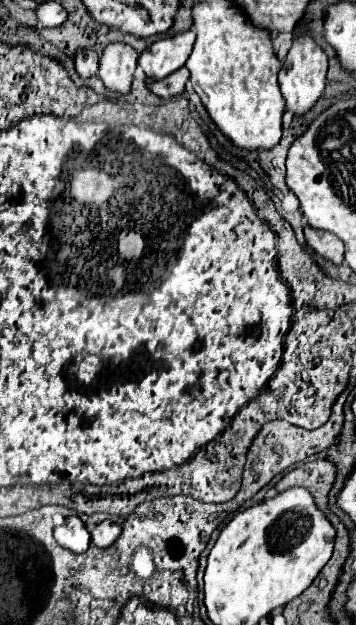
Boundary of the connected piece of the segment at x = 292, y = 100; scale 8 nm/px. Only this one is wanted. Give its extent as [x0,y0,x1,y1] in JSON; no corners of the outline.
[279,36,329,118]

